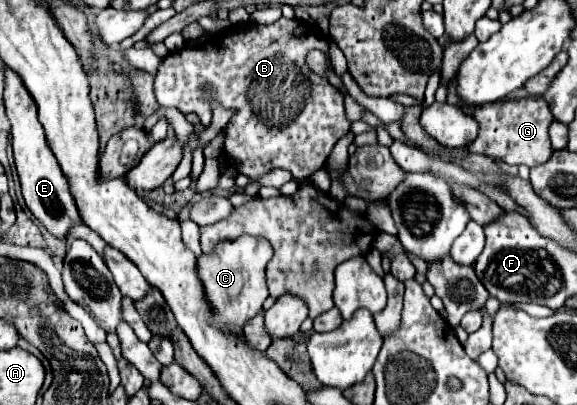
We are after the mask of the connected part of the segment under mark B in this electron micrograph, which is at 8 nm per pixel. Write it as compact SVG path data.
M282 16L274 24L248 22L242 26L230 26L228 30L212 34L200 44L184 46L178 52L170 52L162 60L154 80L156 100L160 106L174 106L184 114L194 112L198 114L204 126L210 126L210 118L212 118L210 106L206 100L194 94L194 86L202 86L202 84L214 86L220 104L224 108L234 110L234 116L222 128L222 132L226 136L224 154L236 162L238 174L244 174L250 180L254 180L270 168L284 168L292 174L294 182L302 182L310 178L314 170L326 164L326 158L330 156L334 144L344 134L348 134L352 126L352 122L346 118L344 96L324 76L314 74L306 64L306 54L310 48L322 50L330 60L328 42L296 18L288 20Z

